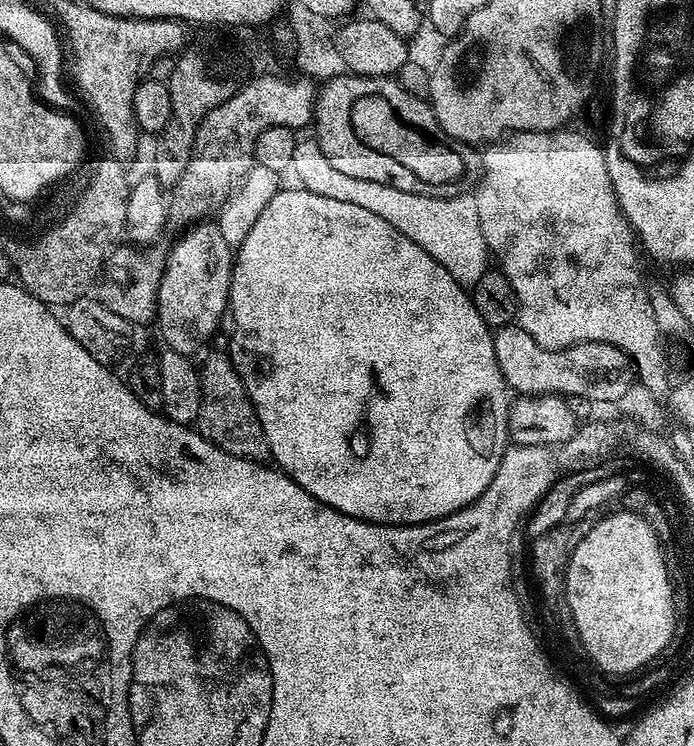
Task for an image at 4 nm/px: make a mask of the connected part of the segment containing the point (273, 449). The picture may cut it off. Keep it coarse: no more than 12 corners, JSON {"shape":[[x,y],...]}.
{"shape":[[281,187],[235,249],[271,459],[371,524],[484,493],[493,329],[418,242]]}

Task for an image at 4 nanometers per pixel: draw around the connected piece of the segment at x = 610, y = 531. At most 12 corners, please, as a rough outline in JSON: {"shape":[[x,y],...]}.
{"shape":[[635,512],[589,527],[564,594],[602,671],[664,646],[664,568]]}

